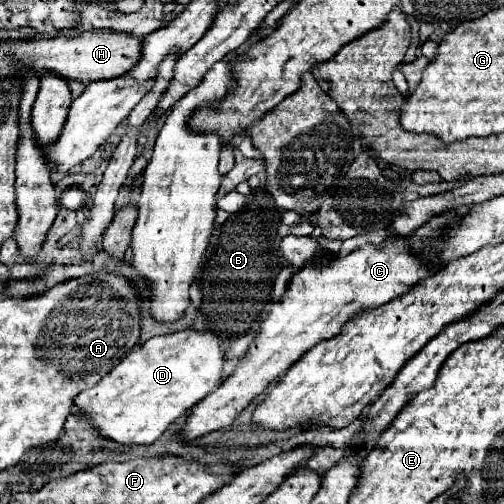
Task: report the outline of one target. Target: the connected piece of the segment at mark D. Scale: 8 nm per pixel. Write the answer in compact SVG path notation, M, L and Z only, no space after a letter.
M183 329L171 335L155 335L143 345L135 345L95 387L79 393L75 403L81 413L91 417L103 437L125 445L151 445L177 417L221 383L225 365L221 345L223 339L213 331Z

